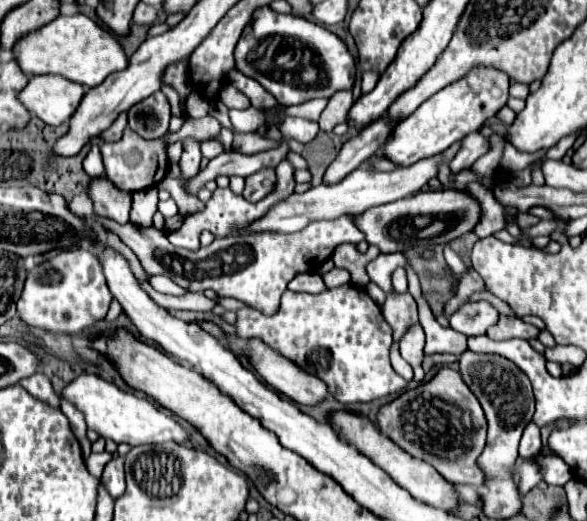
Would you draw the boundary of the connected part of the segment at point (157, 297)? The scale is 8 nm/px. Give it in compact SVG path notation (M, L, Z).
M149 282L141 283L144 289L158 305L165 308L173 308L177 310L192 310L192 311L210 311L217 305L217 300L207 298L202 291L188 292L186 296L172 296L157 292L153 289Z

